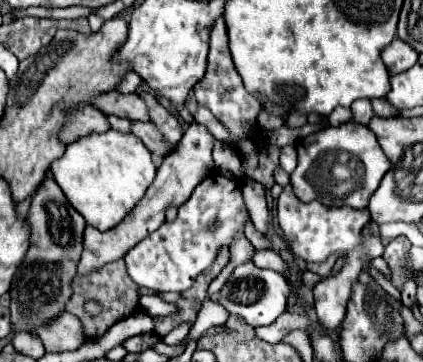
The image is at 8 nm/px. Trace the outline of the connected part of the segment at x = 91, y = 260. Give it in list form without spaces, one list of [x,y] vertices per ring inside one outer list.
[[[191,124],[185,130],[177,150],[169,152],[163,158],[161,166],[157,168],[157,178],[153,180],[153,184],[149,186],[145,196],[121,220],[121,224],[117,224],[109,232],[99,232],[97,228],[91,228],[91,226],[85,228],[83,252],[81,252],[81,260],[79,260],[79,266],[77,266],[77,274],[79,276],[89,274],[93,270],[103,268],[109,262],[115,262],[115,260],[123,258],[137,242],[141,242],[145,236],[155,232],[161,226],[161,222],[165,222],[165,210],[167,208],[171,208],[171,206],[179,208],[183,202],[187,202],[191,192],[195,190],[195,186],[199,186],[199,182],[203,182],[213,172],[213,158],[211,158],[213,146],[215,146],[215,138],[205,124]]]

